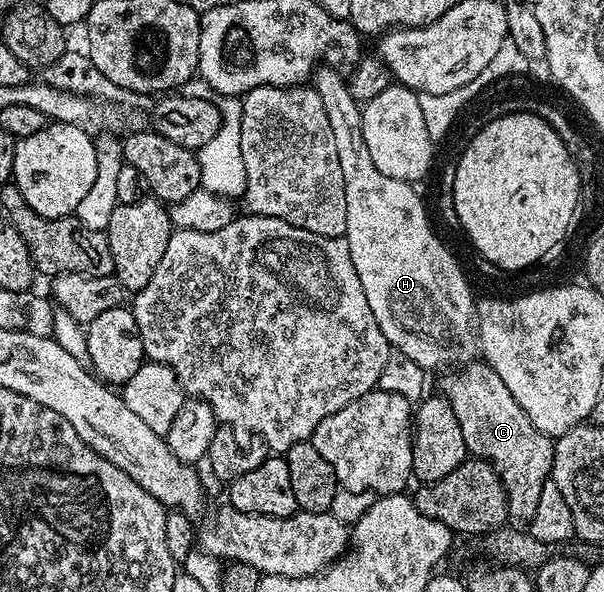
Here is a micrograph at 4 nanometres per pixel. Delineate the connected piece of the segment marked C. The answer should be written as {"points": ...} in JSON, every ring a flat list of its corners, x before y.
{"points":[[482,360,469,362,466,363,467,370,456,369,442,375,442,397,453,408,457,424,461,424,461,436,465,436,468,455,491,463,503,481,507,490,508,515,512,519,530,520,533,512,537,512,541,488,545,488,551,476,555,443,531,423,529,416,525,416,521,404,513,400,513,392,505,388,505,380,501,380,491,366]]}

